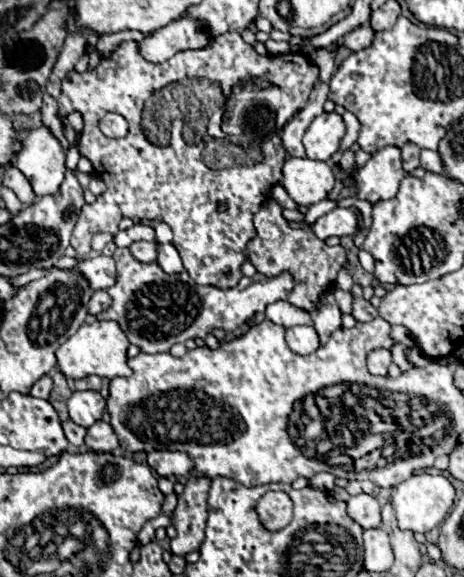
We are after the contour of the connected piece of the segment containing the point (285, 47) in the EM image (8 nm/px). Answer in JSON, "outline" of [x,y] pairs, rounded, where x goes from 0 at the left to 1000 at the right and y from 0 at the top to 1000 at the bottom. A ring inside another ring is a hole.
{"outline":[[[580,68],[571,75],[573,83],[578,85],[578,90],[586,95],[612,95],[616,92],[625,90],[625,78],[621,73],[599,73],[591,71],[586,68]]]}

